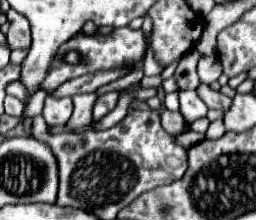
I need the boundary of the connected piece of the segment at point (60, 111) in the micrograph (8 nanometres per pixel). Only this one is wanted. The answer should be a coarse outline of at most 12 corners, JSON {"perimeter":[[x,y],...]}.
{"perimeter":[[72,98],[44,102],[48,126],[62,126],[72,116]]}

